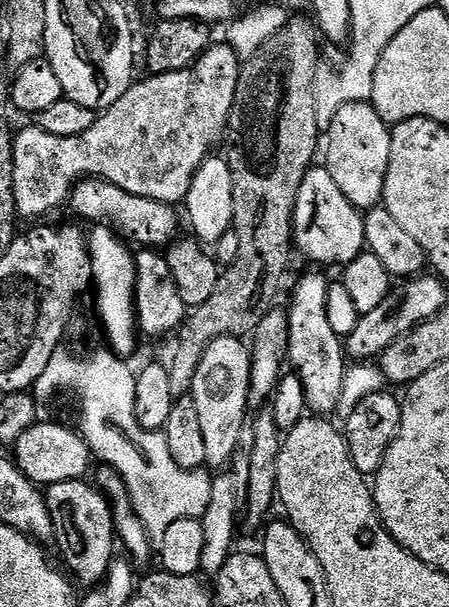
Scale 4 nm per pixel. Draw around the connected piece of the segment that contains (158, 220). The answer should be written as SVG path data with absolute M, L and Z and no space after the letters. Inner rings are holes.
M89 177L77 180L73 184L73 190L69 193L67 200L68 206L73 206L73 211L81 219L97 219L93 221L104 221L106 224L112 225L126 240L132 241L134 244L140 245L145 249L161 249L166 245L174 242L177 231L177 215L172 206L168 203L160 203L154 199L147 197L135 197L131 193L127 193L123 189L119 189L119 185L108 183L106 179Z

